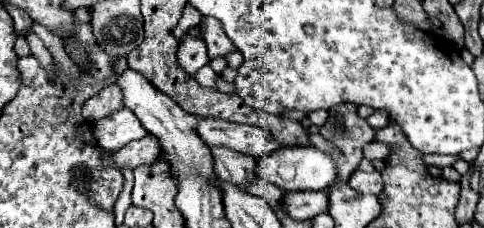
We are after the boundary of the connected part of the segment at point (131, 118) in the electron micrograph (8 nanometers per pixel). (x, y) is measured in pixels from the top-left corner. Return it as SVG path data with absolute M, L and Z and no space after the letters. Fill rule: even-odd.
M122 108L120 112L94 122L94 136L98 138L98 144L104 150L112 150L112 152L120 150L132 140L142 138L144 134L148 132L144 130L136 114L128 108Z

